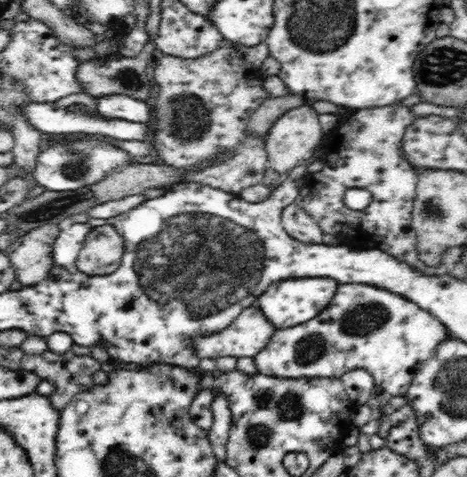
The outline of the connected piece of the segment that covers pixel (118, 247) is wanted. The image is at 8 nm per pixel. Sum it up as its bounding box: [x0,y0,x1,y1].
[76,227,125,276]

